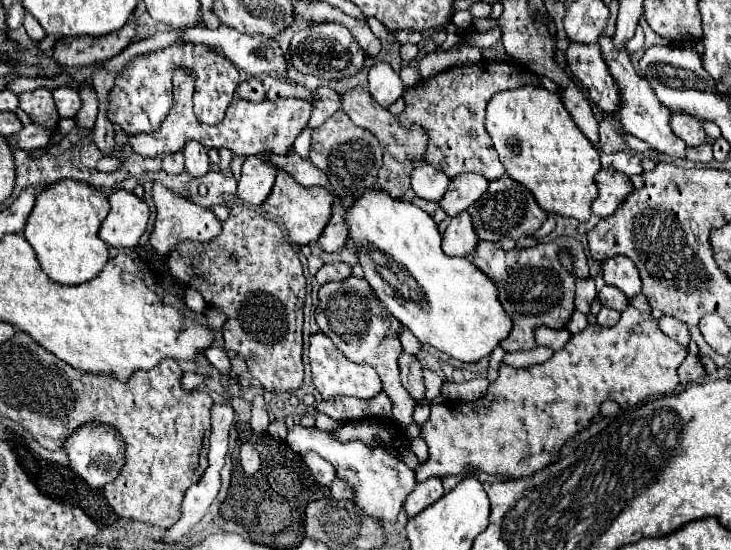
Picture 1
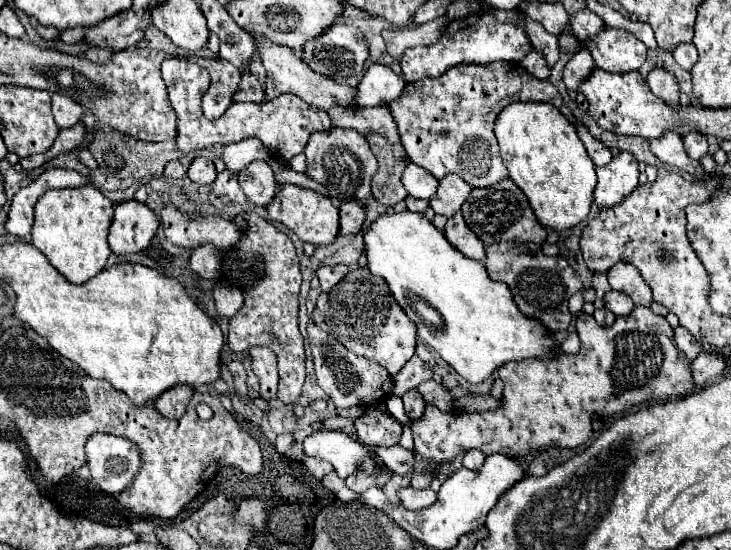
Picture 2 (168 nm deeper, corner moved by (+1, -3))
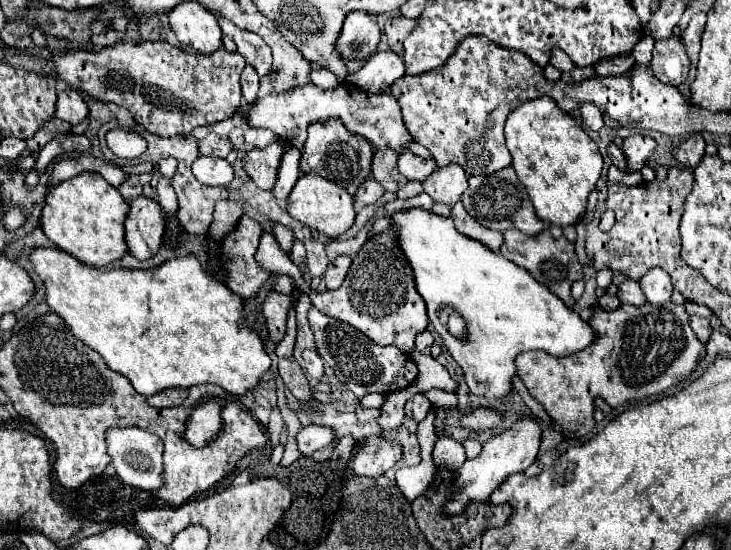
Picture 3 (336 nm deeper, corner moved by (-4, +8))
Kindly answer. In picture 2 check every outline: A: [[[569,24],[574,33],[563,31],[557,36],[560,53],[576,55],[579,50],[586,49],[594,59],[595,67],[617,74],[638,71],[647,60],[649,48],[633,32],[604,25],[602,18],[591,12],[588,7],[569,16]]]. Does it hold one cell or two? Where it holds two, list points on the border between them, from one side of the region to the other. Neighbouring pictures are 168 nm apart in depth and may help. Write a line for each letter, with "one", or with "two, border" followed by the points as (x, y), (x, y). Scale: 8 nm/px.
A: two, border (605, 25), (601, 30), (586, 39), (581, 39), (573, 34)

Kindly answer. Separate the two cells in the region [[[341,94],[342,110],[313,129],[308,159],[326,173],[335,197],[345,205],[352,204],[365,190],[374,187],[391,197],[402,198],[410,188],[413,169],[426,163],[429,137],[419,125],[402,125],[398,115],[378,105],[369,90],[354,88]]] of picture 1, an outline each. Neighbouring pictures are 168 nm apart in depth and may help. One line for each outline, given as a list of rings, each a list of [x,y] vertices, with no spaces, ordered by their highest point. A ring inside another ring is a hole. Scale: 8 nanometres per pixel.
[[[354,88],[342,94],[342,111],[345,111],[354,125],[367,129],[373,133],[382,147],[382,167],[378,171],[377,187],[386,191],[391,197],[402,198],[405,191],[410,188],[410,177],[413,169],[426,163],[426,146],[429,146],[429,137],[422,127],[414,124],[411,127],[402,125],[398,115],[378,105],[369,90]]]
[[[337,111],[323,125],[312,131],[311,151],[308,159],[311,164],[326,173],[334,195],[350,205],[365,190],[377,187],[378,171],[382,167],[383,152],[377,137],[367,129],[357,127],[350,121],[345,111]]]

